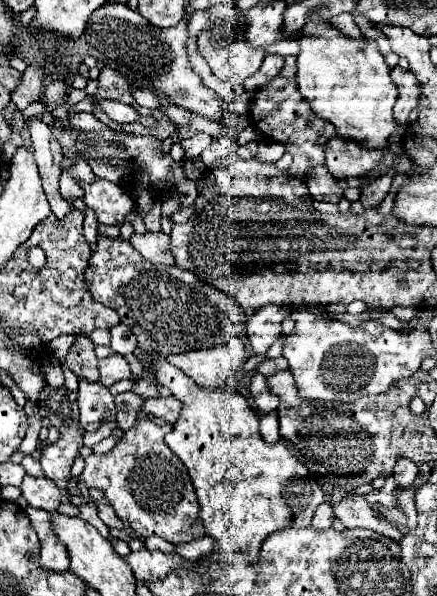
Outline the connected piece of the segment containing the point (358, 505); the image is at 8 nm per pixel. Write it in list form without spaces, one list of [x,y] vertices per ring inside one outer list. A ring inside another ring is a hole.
[[[347,496],[341,502],[333,504],[333,512],[335,512],[335,518],[341,520],[347,528],[355,528],[355,526],[369,528],[369,530],[375,530],[379,534],[393,538],[395,542],[399,542],[403,536],[403,532],[397,530],[393,524],[381,522],[375,518],[375,510],[369,506],[365,496],[357,496],[357,498]]]

